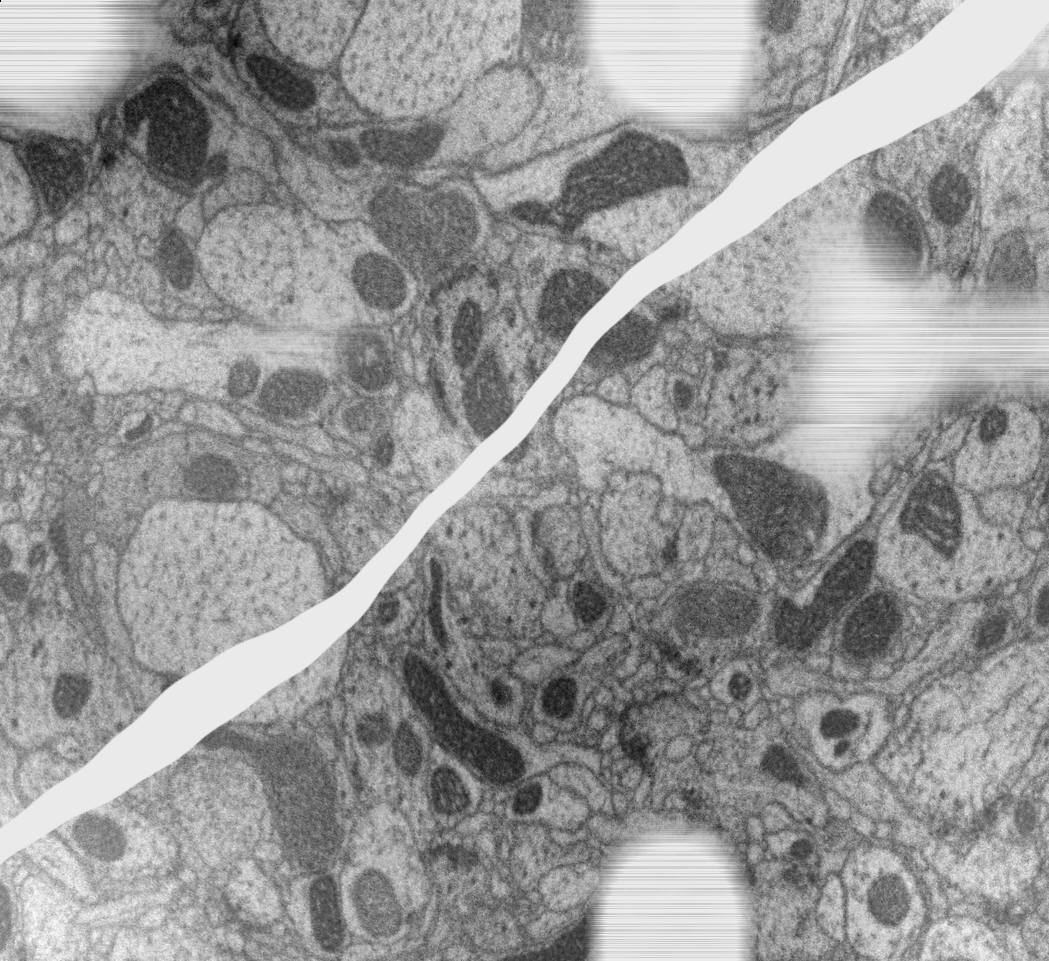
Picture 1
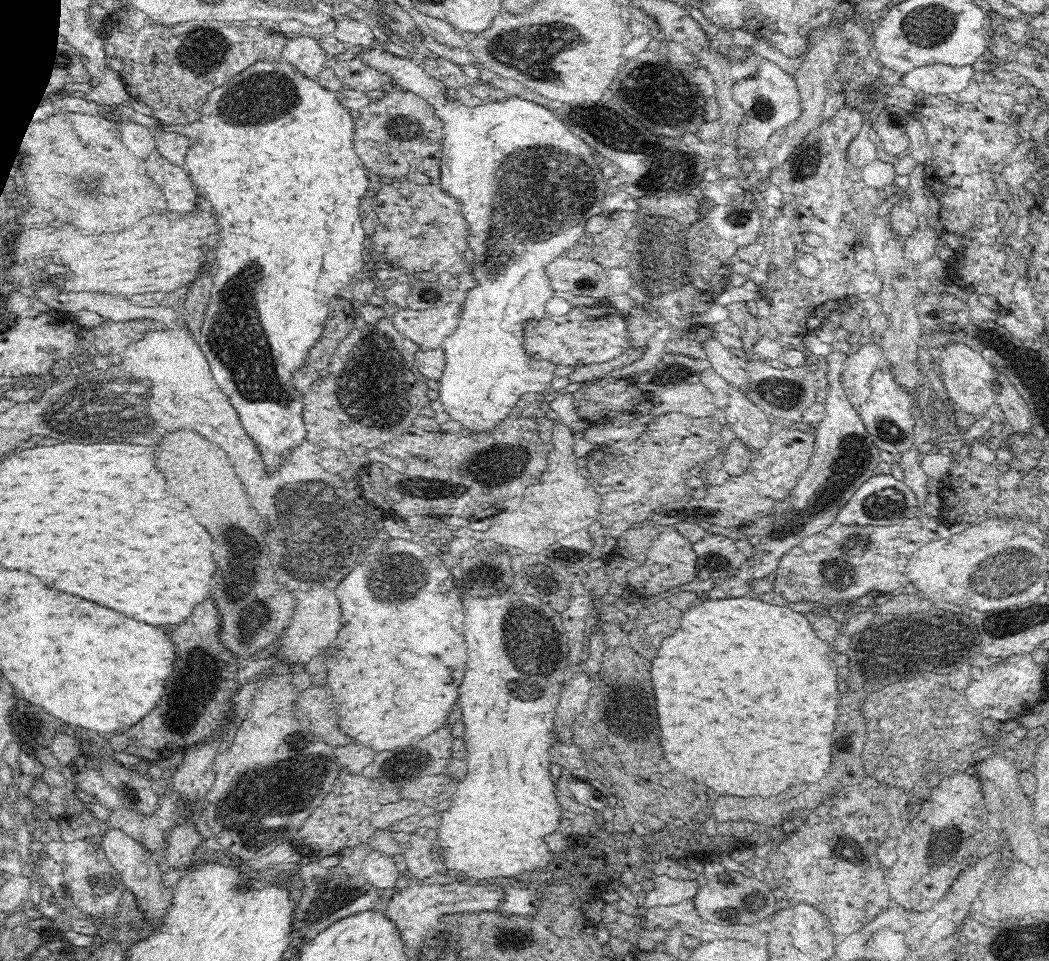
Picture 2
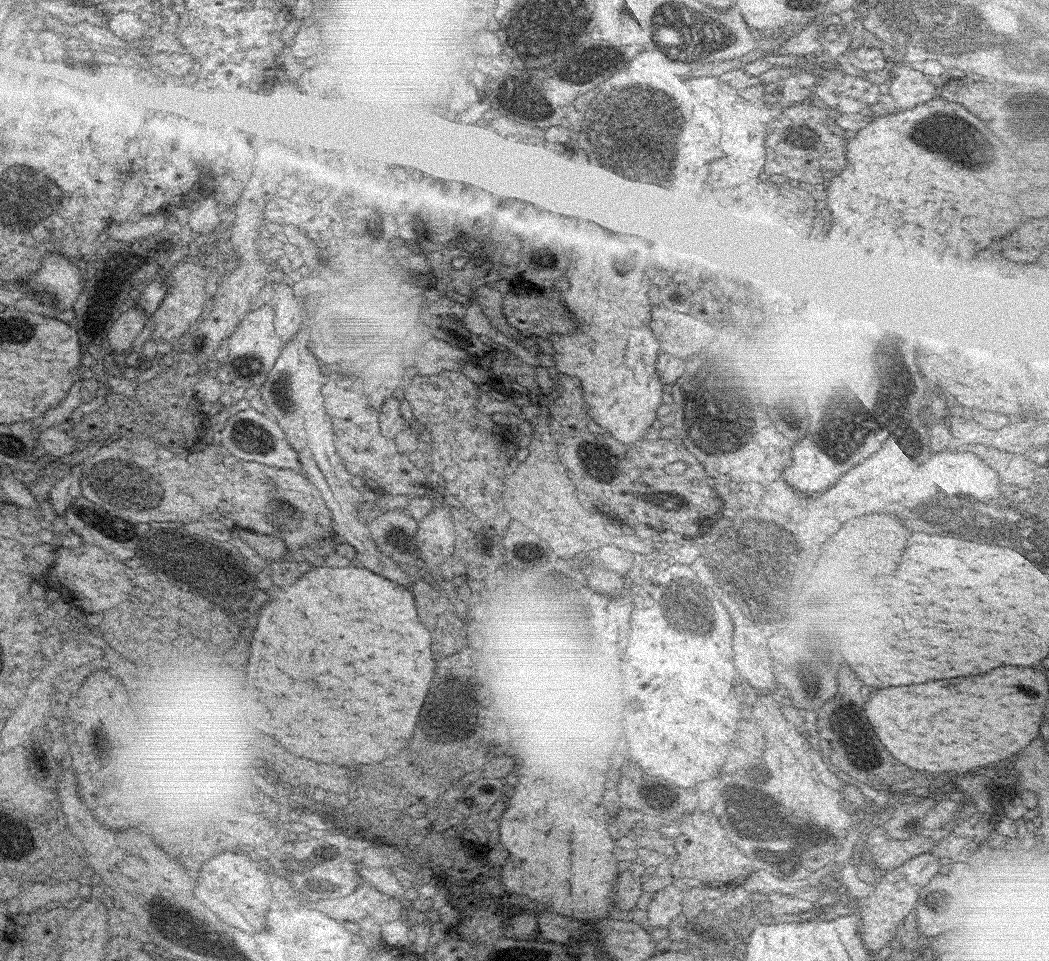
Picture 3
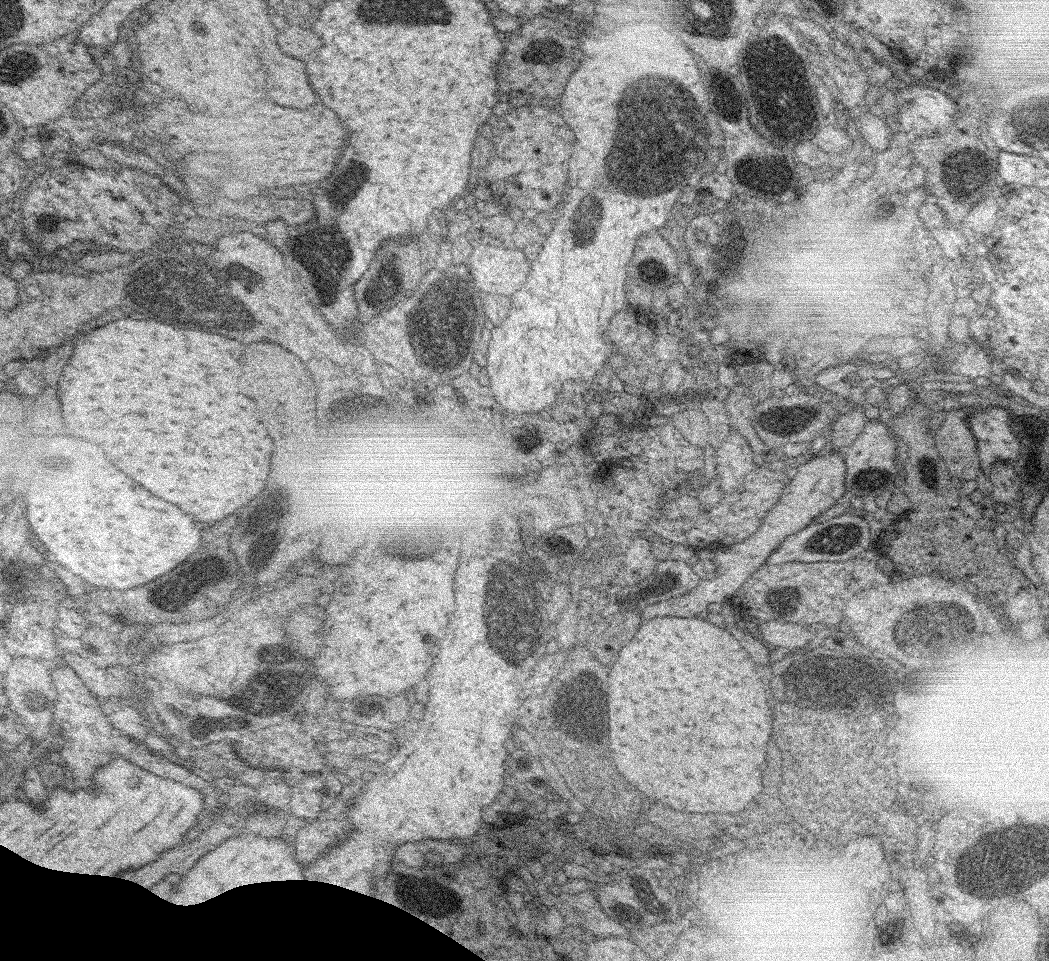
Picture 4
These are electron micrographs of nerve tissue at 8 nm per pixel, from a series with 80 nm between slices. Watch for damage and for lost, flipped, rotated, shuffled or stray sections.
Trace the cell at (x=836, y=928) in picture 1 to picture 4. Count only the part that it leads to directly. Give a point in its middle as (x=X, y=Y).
(x=1027, y=170)

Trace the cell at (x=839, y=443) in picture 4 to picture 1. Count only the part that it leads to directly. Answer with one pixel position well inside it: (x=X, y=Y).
(x=579, y=779)

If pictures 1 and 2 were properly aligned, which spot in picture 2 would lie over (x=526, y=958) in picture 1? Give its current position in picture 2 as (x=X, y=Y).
(x=1046, y=414)

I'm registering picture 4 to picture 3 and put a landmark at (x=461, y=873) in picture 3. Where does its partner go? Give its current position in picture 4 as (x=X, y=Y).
(x=519, y=841)

